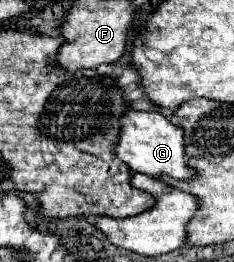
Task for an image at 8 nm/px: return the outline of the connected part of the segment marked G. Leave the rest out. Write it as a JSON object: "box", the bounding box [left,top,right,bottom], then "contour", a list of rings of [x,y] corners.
{"box":[114,110,196,180],"contour":[[[158,110],[124,112],[124,116],[120,120],[120,140],[116,142],[114,152],[124,164],[128,164],[128,168],[132,168],[134,172],[140,172],[140,174],[148,174],[148,176],[164,174],[164,176],[172,176],[176,180],[186,180],[186,178],[196,176],[196,172],[186,166],[182,128],[174,126]]]}

